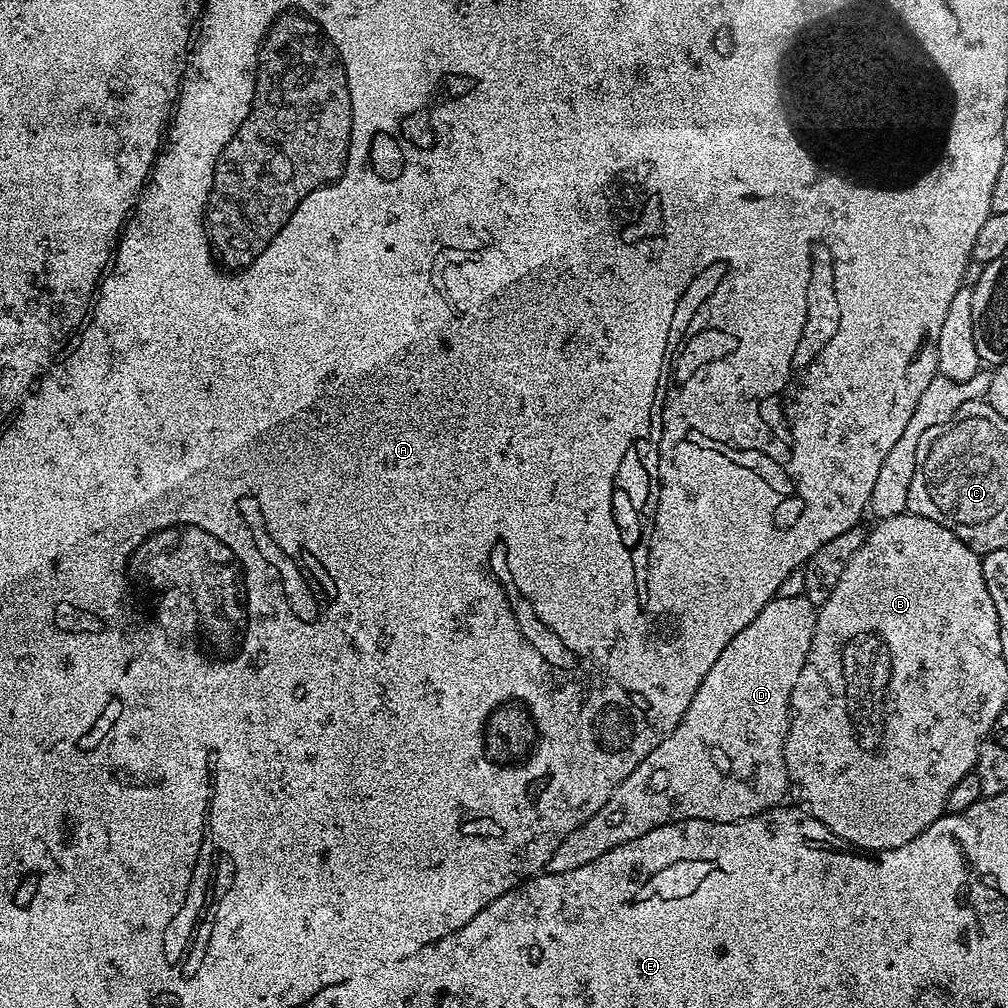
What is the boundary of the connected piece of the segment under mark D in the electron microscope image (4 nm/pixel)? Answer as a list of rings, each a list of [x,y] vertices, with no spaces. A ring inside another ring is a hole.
[[[777,594],[769,604],[762,606],[758,618],[754,618],[754,622],[750,622],[750,626],[746,626],[746,630],[738,630],[738,634],[734,634],[730,646],[726,646],[726,650],[722,650],[722,654],[718,654],[718,662],[714,662],[714,666],[710,666],[706,678],[702,678],[702,686],[698,686],[694,698],[690,698],[690,706],[686,706],[686,714],[682,714],[682,722],[678,722],[678,726],[674,726],[671,734],[662,742],[658,742],[658,746],[654,750],[650,750],[650,754],[646,754],[646,758],[642,758],[642,762],[638,762],[638,766],[633,772],[612,791],[608,801],[602,806],[602,810],[598,810],[598,814],[594,814],[585,824],[578,826],[578,830],[574,830],[570,834],[566,834],[566,838],[562,838],[558,850],[554,850],[554,854],[550,858],[547,871],[562,874],[566,870],[578,870],[578,866],[586,866],[586,862],[594,862],[594,858],[606,854],[606,850],[614,850],[614,846],[622,846],[658,826],[673,824],[679,820],[709,820],[719,824],[737,824],[739,820],[749,820],[751,816],[757,816],[759,812],[777,807],[783,801],[780,799],[786,794],[789,795],[788,771],[784,761],[784,739],[788,733],[792,691],[798,682],[798,674],[802,674],[802,666],[806,662],[810,642],[814,638],[818,608],[817,605],[811,604],[807,596],[803,594],[784,595]]]

